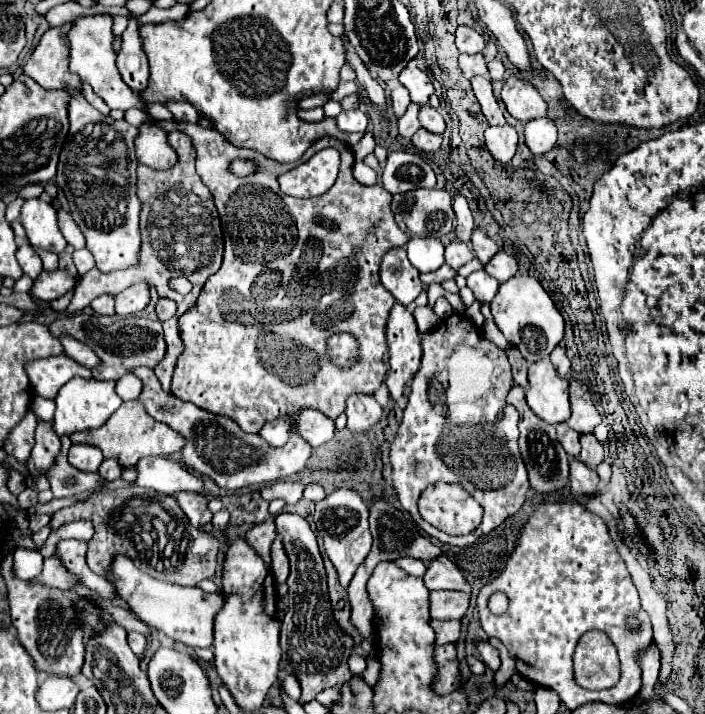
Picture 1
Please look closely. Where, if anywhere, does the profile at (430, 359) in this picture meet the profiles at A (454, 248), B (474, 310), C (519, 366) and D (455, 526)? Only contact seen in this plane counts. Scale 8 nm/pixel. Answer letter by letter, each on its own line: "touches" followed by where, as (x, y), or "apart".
A: apart
B: touches (472, 321)
C: touches (510, 365)
D: touches (442, 529)

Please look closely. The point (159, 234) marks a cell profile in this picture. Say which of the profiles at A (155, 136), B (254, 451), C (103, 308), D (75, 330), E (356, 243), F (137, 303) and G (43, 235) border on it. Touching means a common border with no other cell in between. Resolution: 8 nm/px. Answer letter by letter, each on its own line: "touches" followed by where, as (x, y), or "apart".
A: touches (168, 167)
B: touches (159, 382)
C: touches (102, 295)
D: touches (164, 351)
E: touches (222, 247)
F: touches (134, 284)
G: apart

